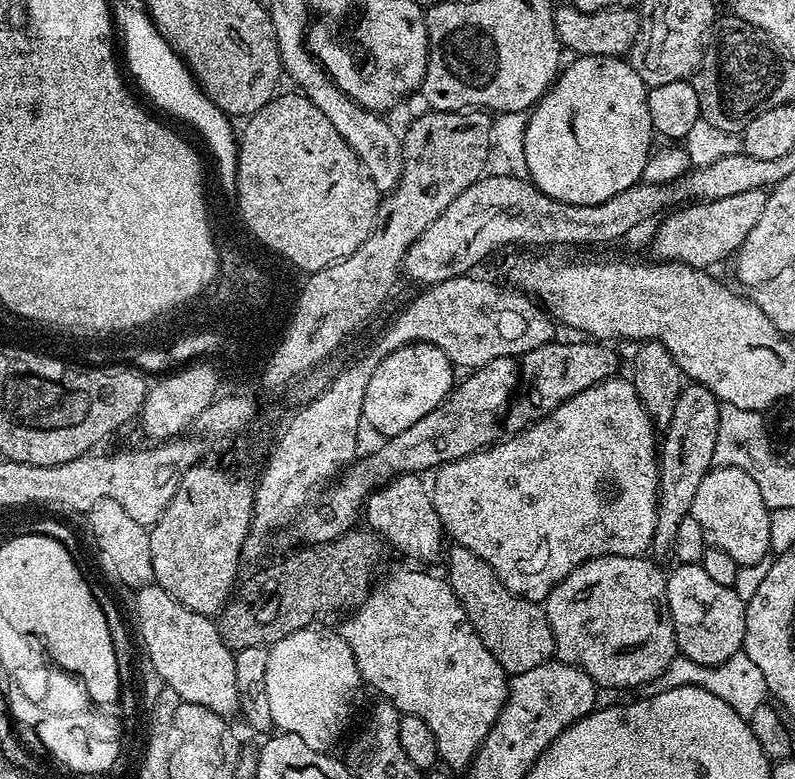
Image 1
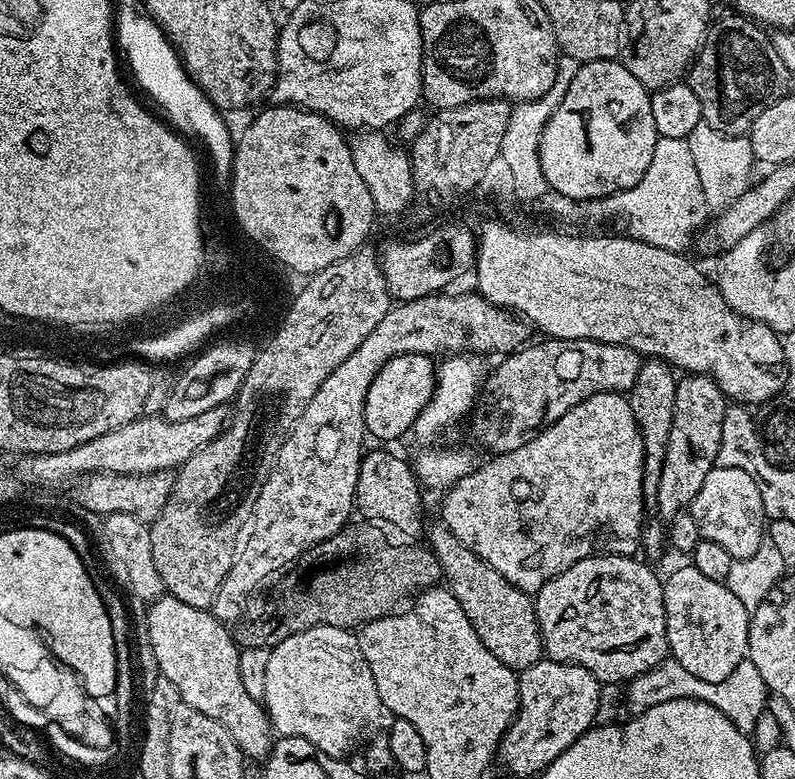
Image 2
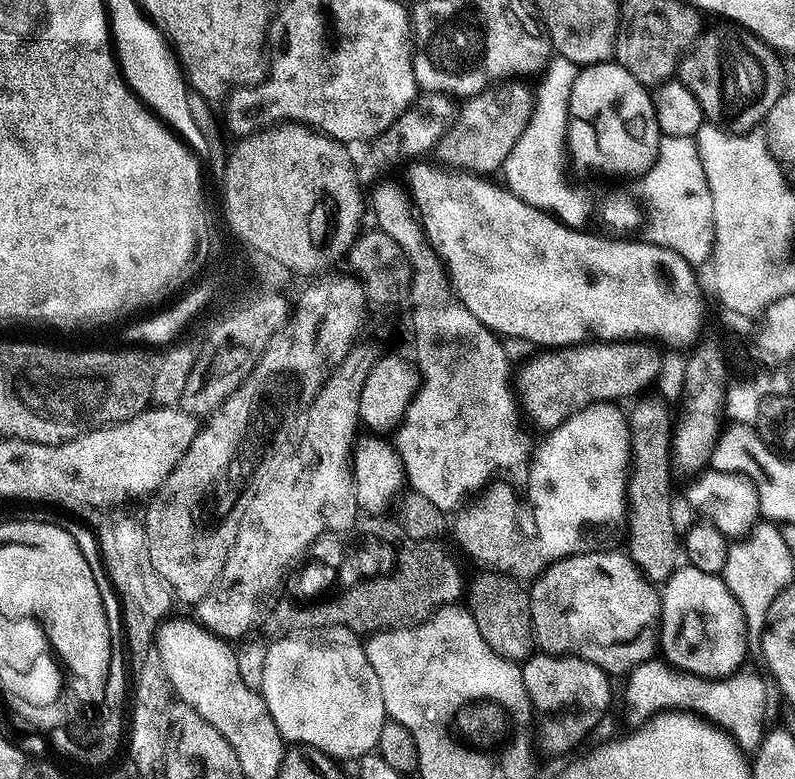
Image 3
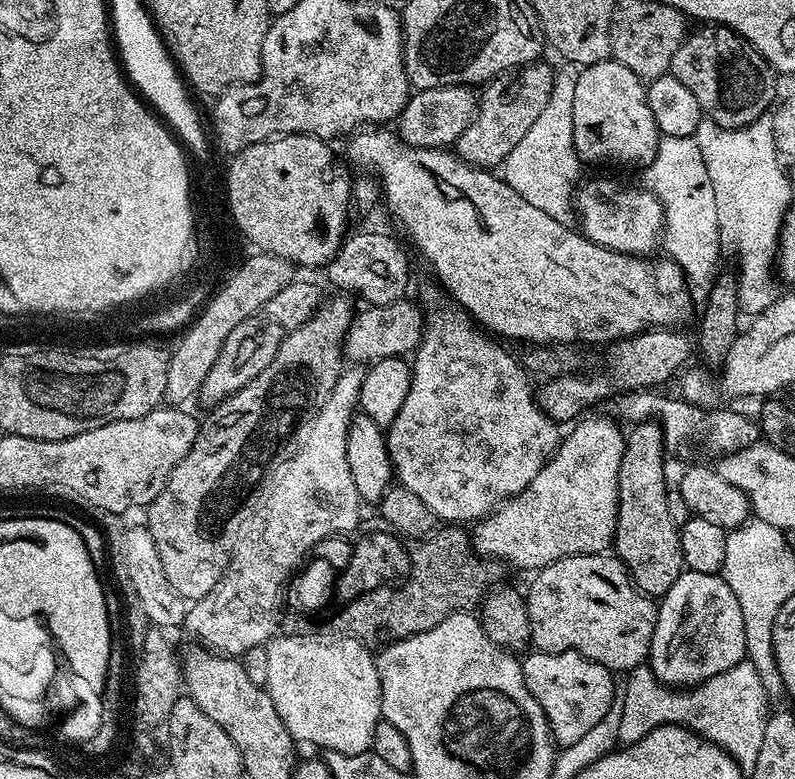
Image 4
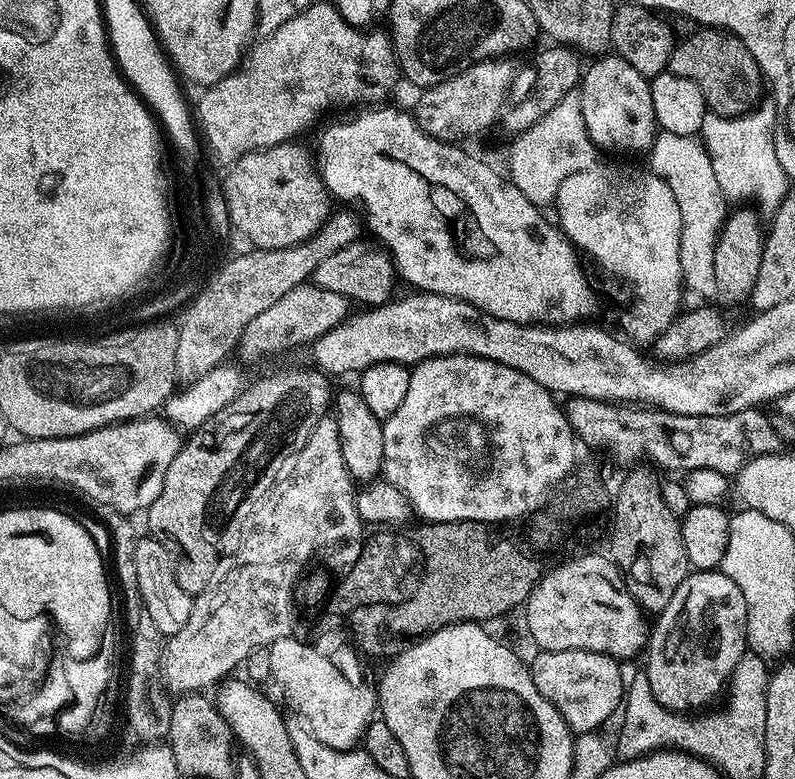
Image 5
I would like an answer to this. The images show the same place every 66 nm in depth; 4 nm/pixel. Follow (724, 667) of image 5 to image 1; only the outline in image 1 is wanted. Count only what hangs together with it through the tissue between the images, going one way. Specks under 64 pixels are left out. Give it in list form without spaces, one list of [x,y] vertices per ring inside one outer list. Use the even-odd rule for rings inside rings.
[[[680,564],[666,576],[668,605],[679,655],[702,664],[724,664],[744,647],[745,601],[734,588],[712,581],[699,564]]]

